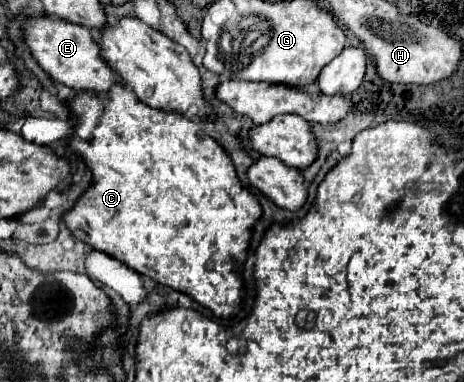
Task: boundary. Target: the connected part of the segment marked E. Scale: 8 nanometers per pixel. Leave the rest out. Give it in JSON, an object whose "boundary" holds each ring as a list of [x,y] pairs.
{"boundary":[[[32,18],[26,20],[24,28],[26,44],[32,50],[32,56],[38,60],[38,64],[60,84],[76,90],[76,92],[108,92],[116,82],[114,70],[108,66],[108,62],[102,56],[100,46],[94,42],[92,32],[88,28],[82,28],[78,24],[58,20],[58,18]]]}

